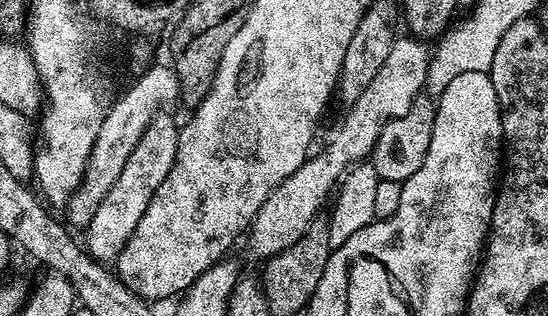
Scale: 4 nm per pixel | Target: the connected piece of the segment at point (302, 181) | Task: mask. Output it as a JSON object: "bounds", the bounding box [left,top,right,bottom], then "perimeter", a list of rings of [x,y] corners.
{"bounds":[247,36,430,260],"perimeter":[[[400,36],[395,39],[382,68],[358,100],[347,107],[348,115],[345,116],[344,123],[333,132],[332,139],[320,151],[317,149],[309,156],[302,168],[298,168],[298,172],[286,176],[286,180],[282,180],[282,184],[278,184],[278,188],[270,192],[266,204],[258,208],[247,238],[249,237],[249,248],[260,260],[267,260],[273,254],[290,248],[294,240],[302,237],[302,232],[310,228],[310,220],[314,220],[314,216],[325,209],[344,175],[371,155],[382,128],[386,128],[390,120],[406,116],[406,112],[410,112],[412,101],[421,97],[428,80],[430,50],[429,47],[423,46],[425,43],[419,37],[407,37]]]}

